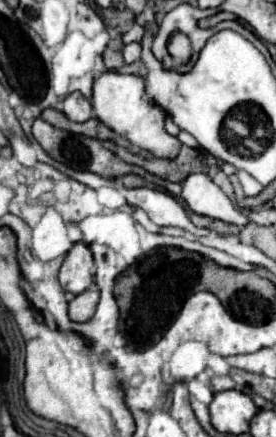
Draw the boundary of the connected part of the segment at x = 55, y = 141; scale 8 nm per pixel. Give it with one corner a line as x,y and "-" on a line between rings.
37,118
37,120
33,122
33,136
35,136
35,140
41,144
41,148
43,148
53,160
57,160
57,162
61,162
61,164
65,164
65,166
69,166
69,168
73,168
73,170
87,170
87,172
99,174
99,176
103,176
103,178
117,178
117,176
125,176
125,174
137,174
137,176
145,178
147,182
153,182
153,184
157,184
157,186
161,186
163,190
167,190
167,192
173,194
173,196
179,196
179,194
181,194
181,184
173,184
173,182
169,182
169,180
157,178
157,176
145,172
145,170
139,168
139,166
133,166
133,164
123,162
123,160
117,158
111,150
103,148
103,144
101,144
97,138
89,138
89,136
83,136
83,134
71,134
71,132
67,132
67,130
59,130
59,128
51,126
49,122
45,122
45,120
41,120
41,118

